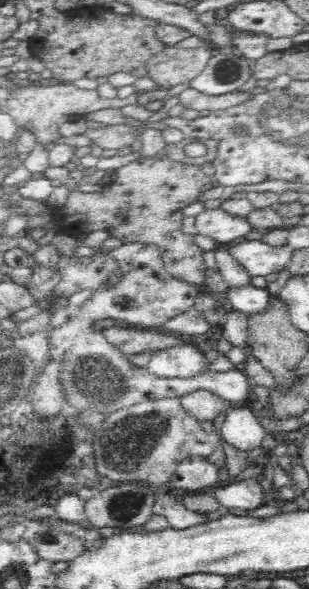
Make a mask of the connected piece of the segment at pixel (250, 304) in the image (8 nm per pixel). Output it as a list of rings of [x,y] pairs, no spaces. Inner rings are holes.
[[[231,286],[227,288],[227,298],[229,299],[231,310],[241,312],[247,316],[256,313],[265,313],[271,308],[273,296],[267,288],[257,288],[249,286]]]

